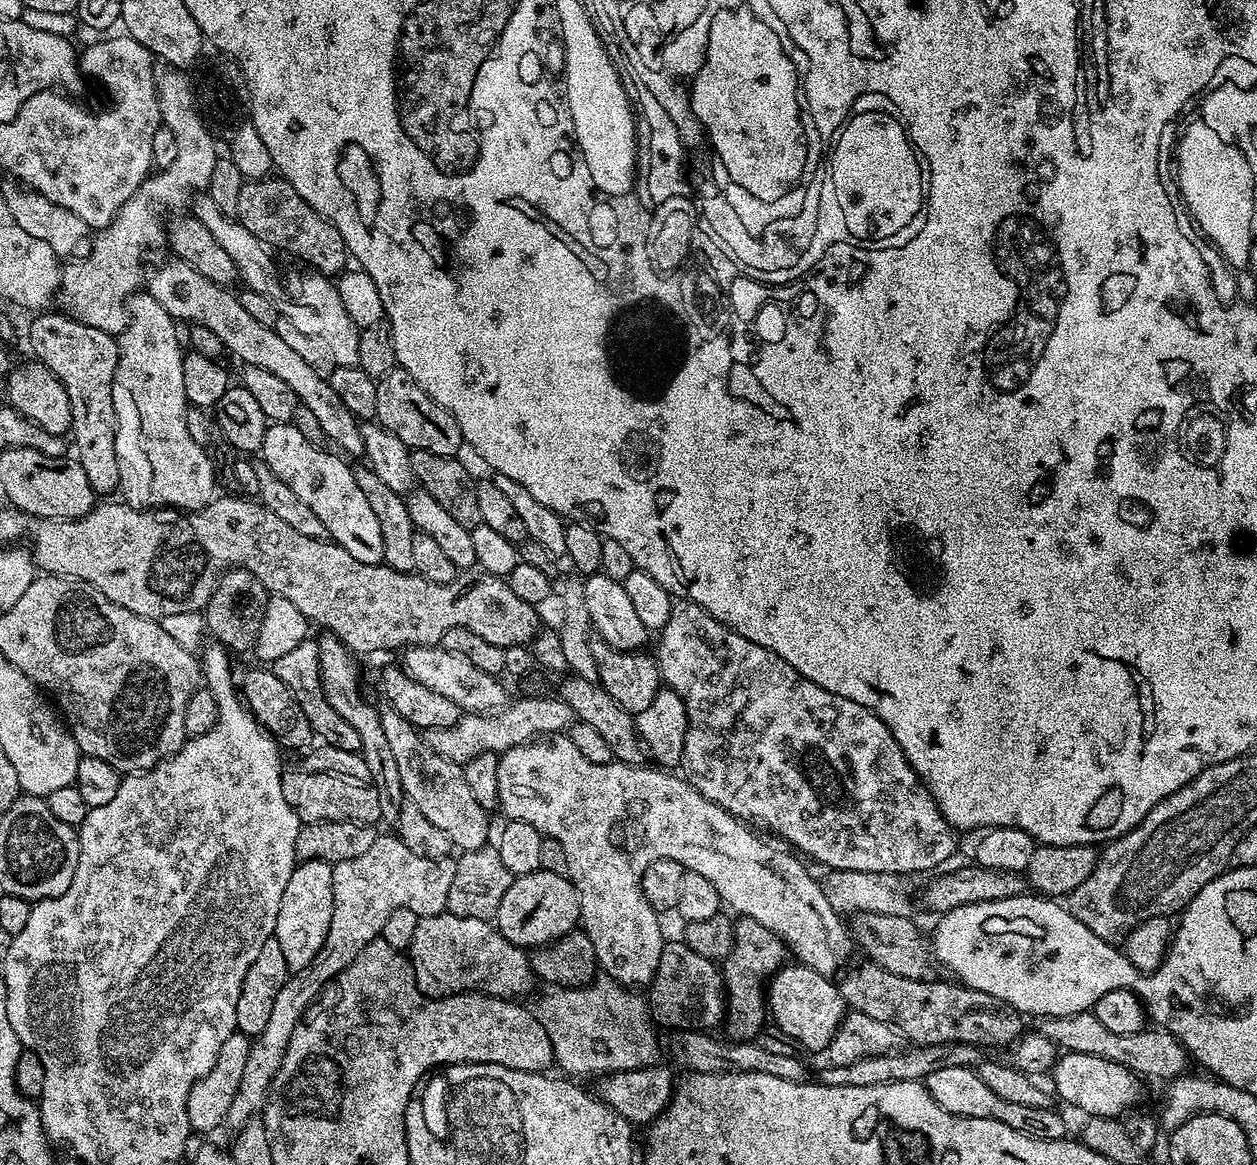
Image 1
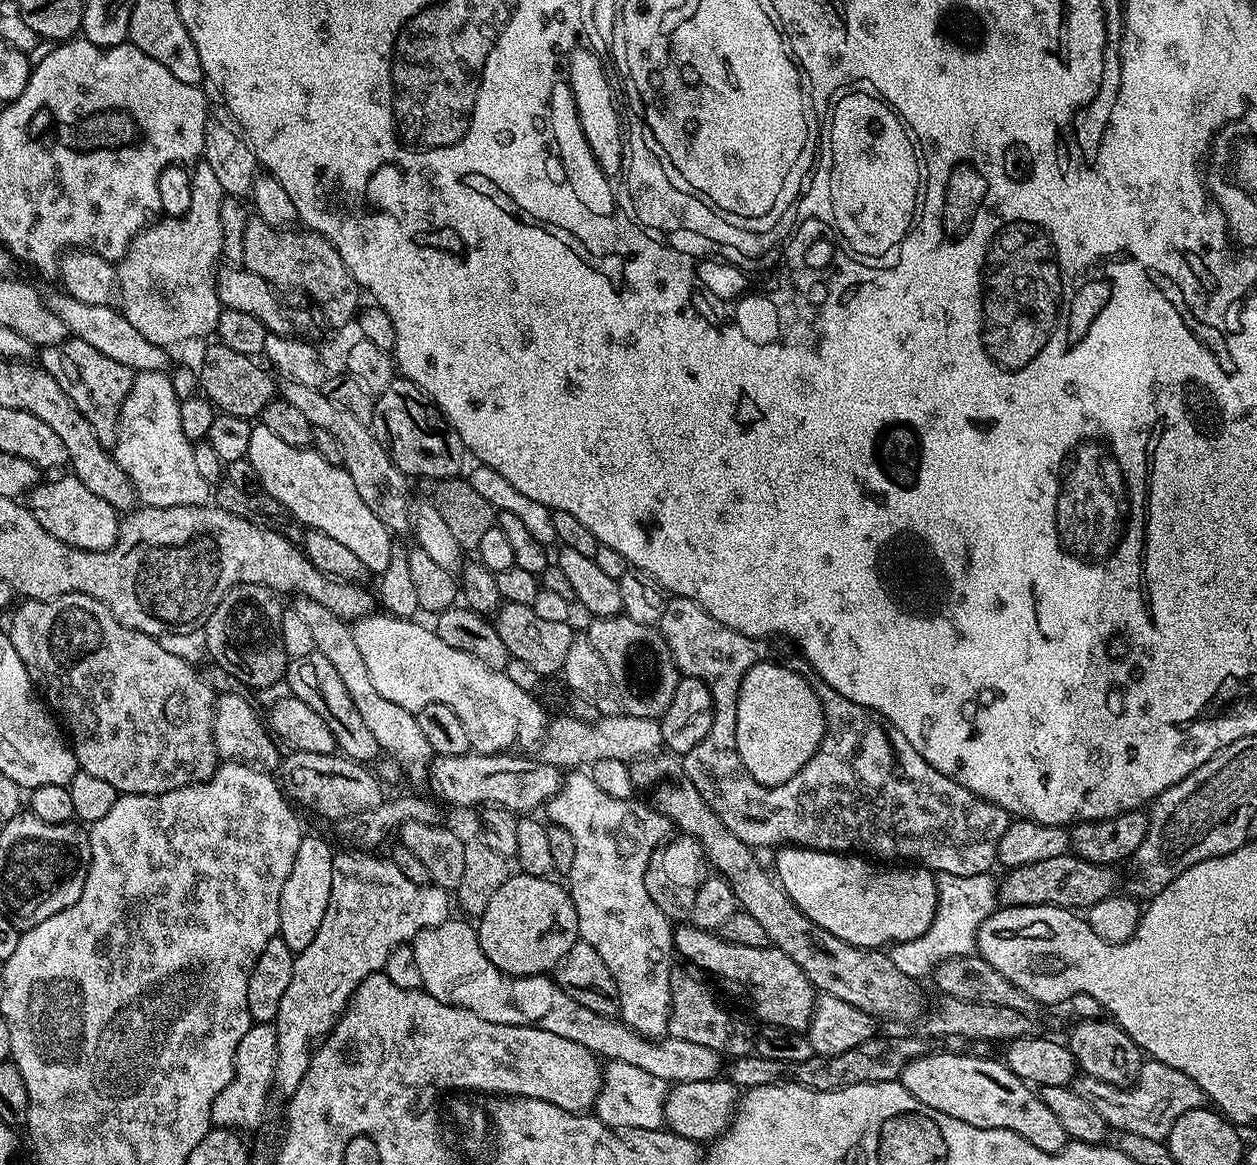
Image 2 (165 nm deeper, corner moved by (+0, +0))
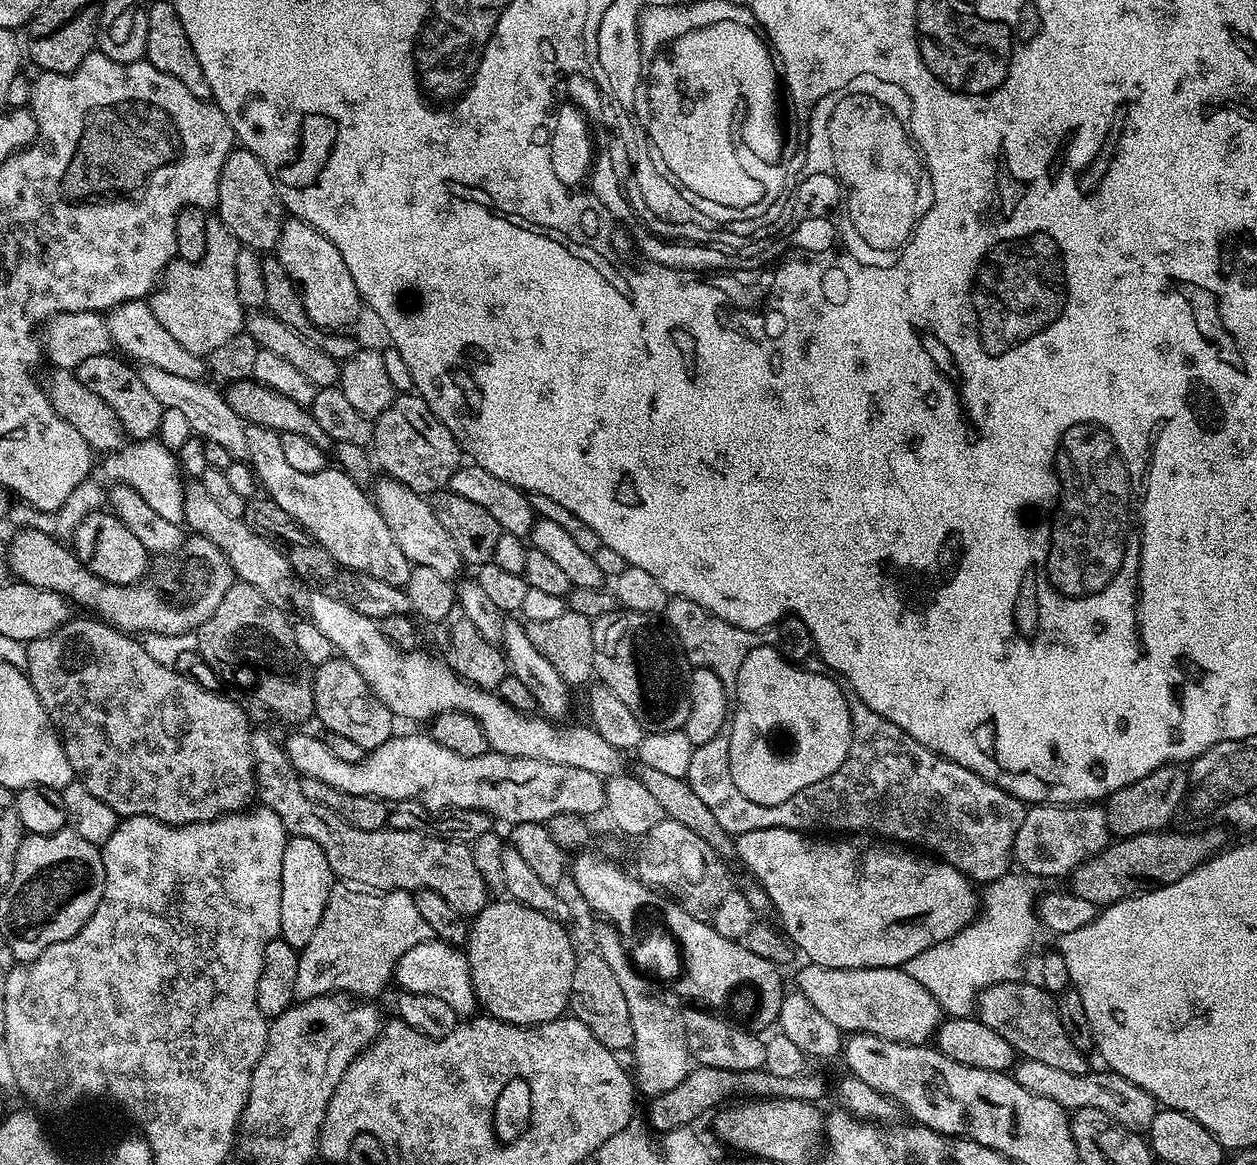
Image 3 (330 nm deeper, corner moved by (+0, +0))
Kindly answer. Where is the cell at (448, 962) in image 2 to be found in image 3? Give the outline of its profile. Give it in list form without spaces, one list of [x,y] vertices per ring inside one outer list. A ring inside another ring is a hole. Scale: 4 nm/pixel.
[[[433,938],[406,950],[406,954],[402,954],[396,964],[394,980],[397,985],[401,984],[399,987],[403,991],[442,998],[442,1002],[446,1002],[446,1006],[450,1006],[461,1017],[471,1017],[477,1011],[478,1001],[472,985],[468,957],[457,945],[447,944],[445,940]]]

